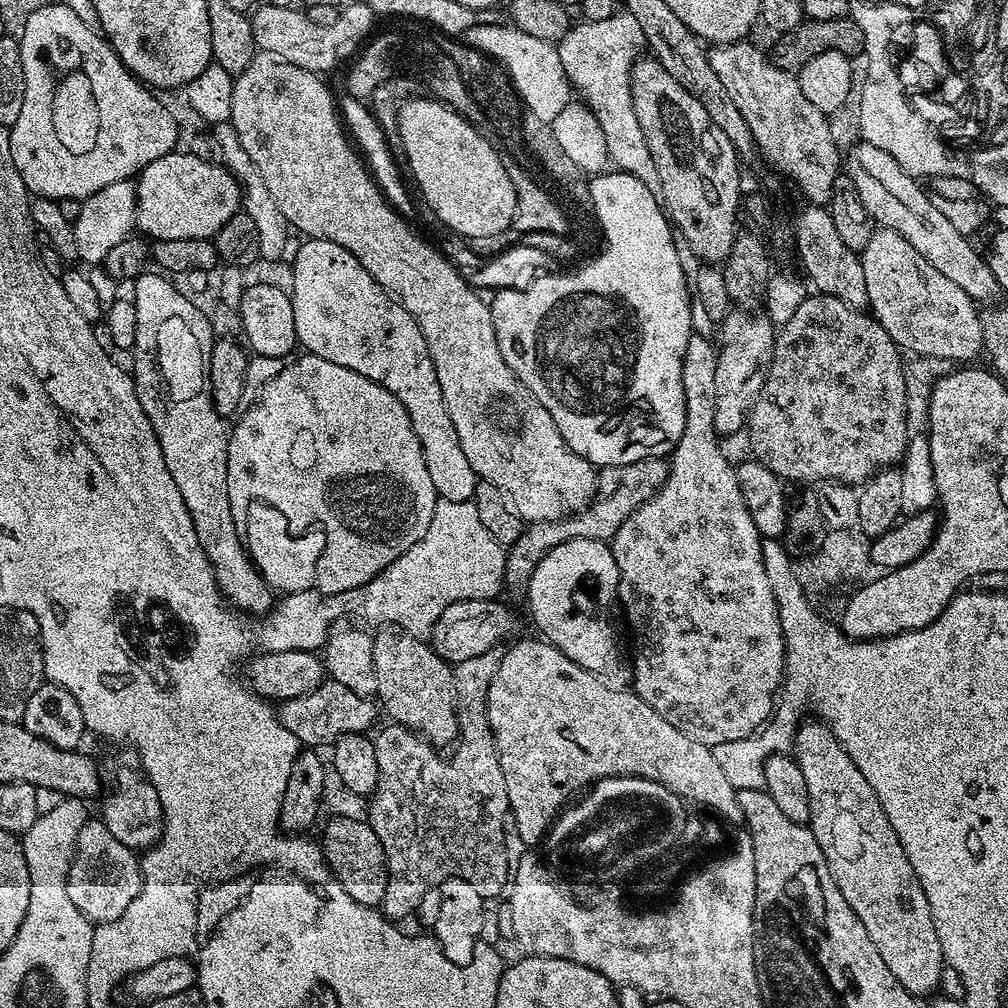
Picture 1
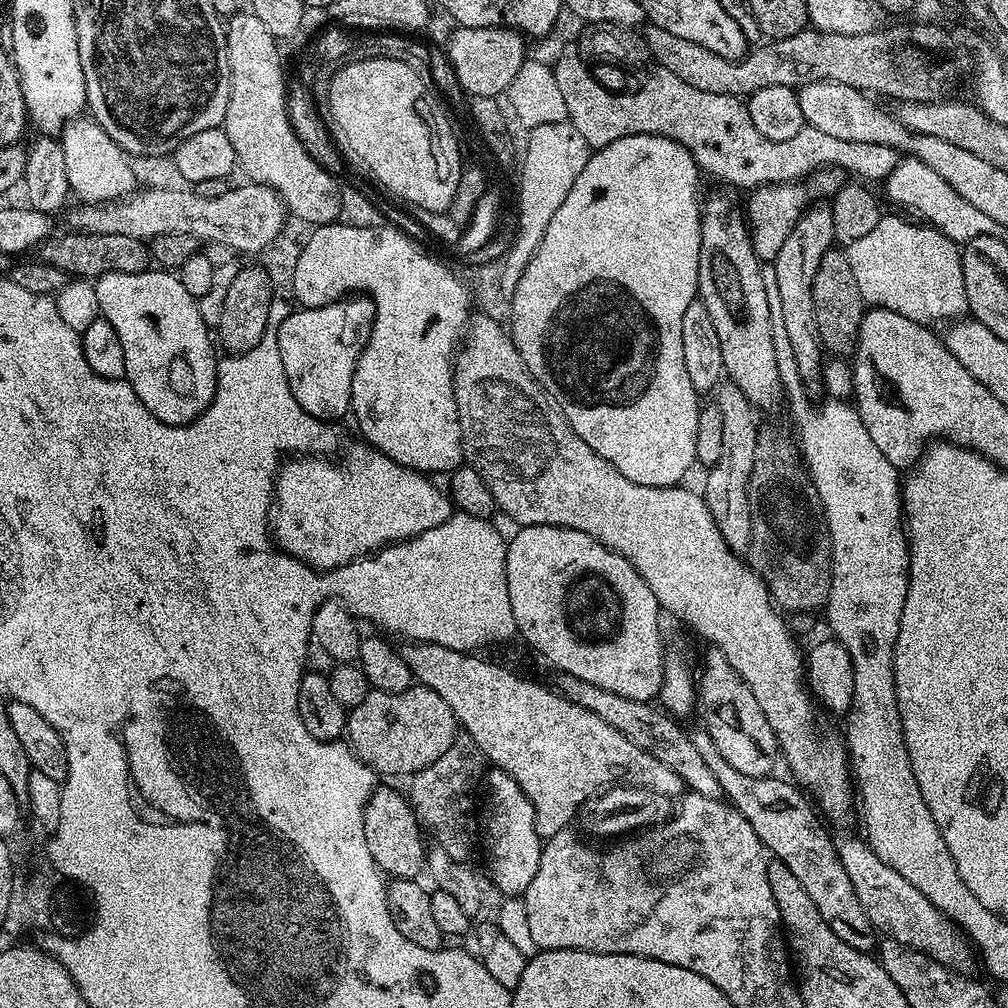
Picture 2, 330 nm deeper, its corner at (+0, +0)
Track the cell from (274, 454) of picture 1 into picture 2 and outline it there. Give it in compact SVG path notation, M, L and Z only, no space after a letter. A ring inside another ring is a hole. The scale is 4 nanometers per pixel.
M360 442L345 458L341 468L328 460L331 459L316 454L289 459L281 467L274 489L275 543L279 551L288 553L293 560L309 564L313 570L331 572L333 568L346 566L350 561L379 552L390 544L399 544L401 540L413 540L418 534L426 534L426 530L442 526L442 522L454 515L454 505L442 491L441 485L439 488L431 484L428 481L431 479L425 473L404 468L367 443Z

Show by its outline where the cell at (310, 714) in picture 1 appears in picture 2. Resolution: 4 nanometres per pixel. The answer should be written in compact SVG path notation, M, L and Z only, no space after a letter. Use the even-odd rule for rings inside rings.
M413 686L401 692L377 692L370 690L366 698L350 709L346 716L346 740L362 762L371 766L373 772L384 776L405 776L411 778L426 766L438 762L458 738L456 716L434 690Z

